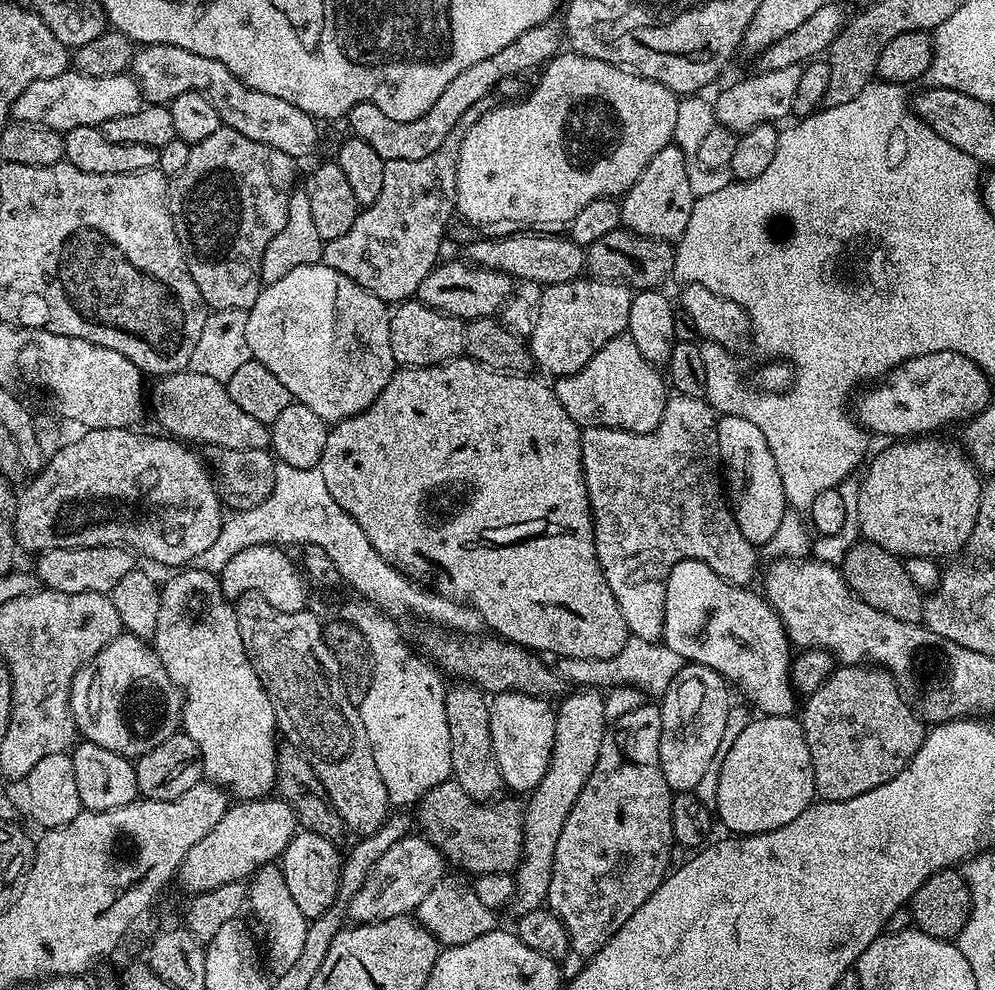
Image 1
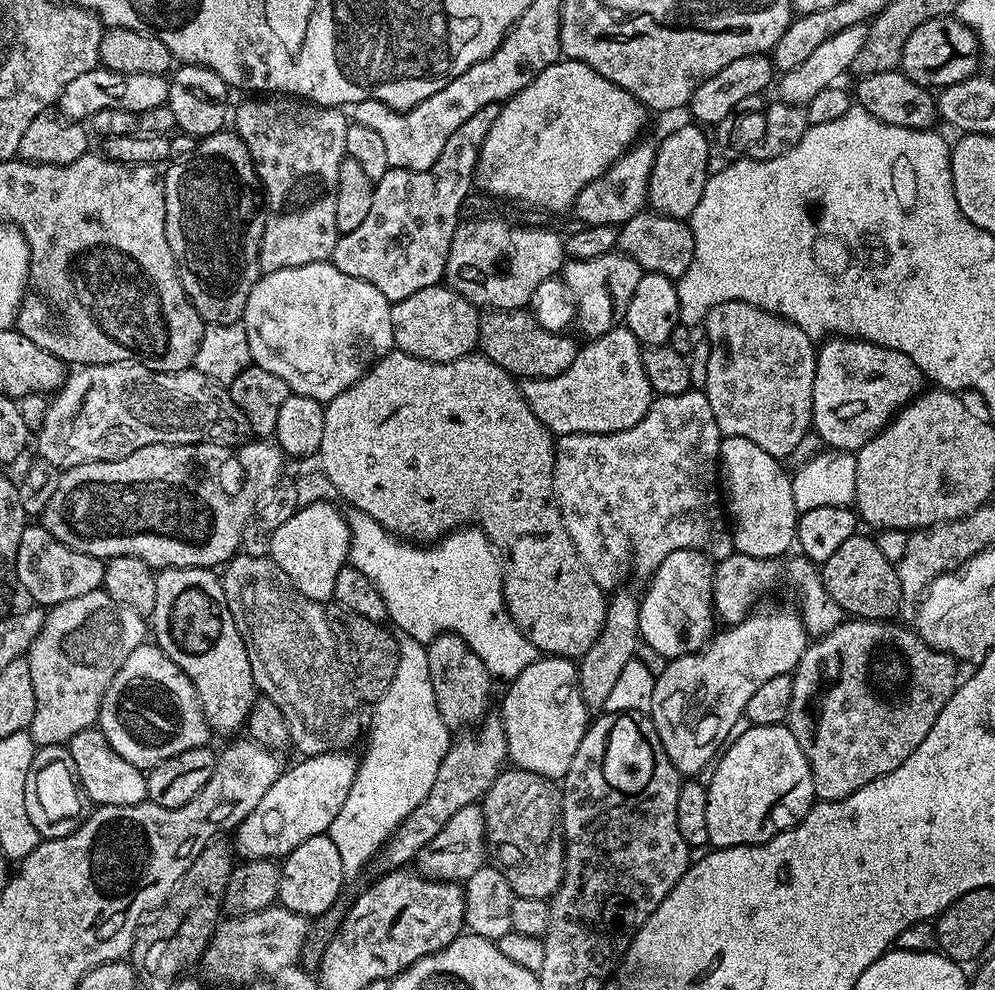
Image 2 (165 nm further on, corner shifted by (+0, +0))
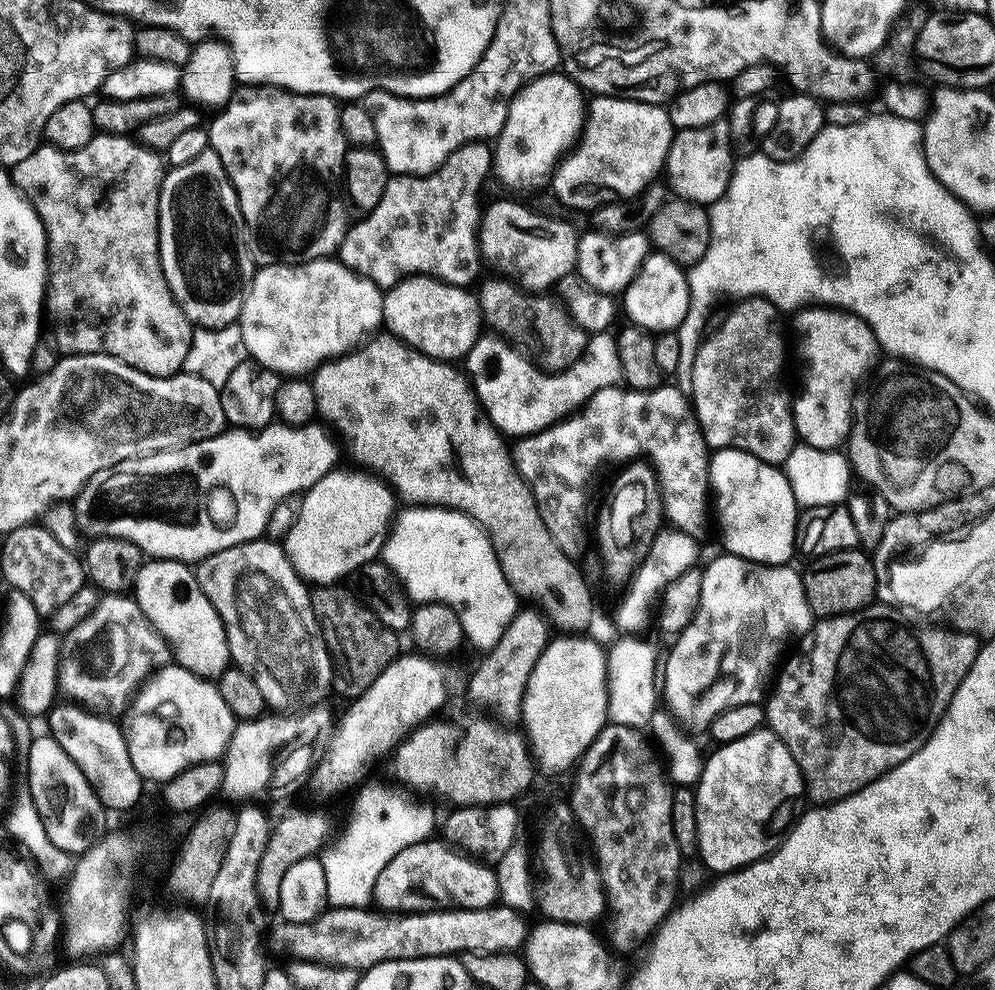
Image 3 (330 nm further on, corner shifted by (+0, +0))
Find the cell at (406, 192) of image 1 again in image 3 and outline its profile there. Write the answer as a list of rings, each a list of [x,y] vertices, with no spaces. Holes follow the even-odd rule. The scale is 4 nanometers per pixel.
[[[487,143],[463,144],[440,168],[428,176],[393,175],[384,185],[378,198],[378,206],[367,209],[356,225],[344,233],[338,249],[338,259],[352,272],[366,277],[382,290],[393,288],[407,276],[435,276],[448,284],[471,285],[471,280],[482,269],[482,257],[478,243],[478,229],[482,215],[480,187],[494,168],[494,152]]]

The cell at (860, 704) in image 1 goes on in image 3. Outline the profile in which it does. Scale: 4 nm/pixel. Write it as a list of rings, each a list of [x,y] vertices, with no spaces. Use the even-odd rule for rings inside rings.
[[[873,603],[860,612],[847,612],[841,616],[817,619],[813,623],[811,632],[799,641],[800,649],[797,650],[796,656],[790,657],[791,655],[789,655],[783,661],[766,700],[767,727],[771,728],[774,734],[778,734],[778,738],[782,738],[782,742],[786,742],[790,754],[794,754],[794,762],[798,762],[800,772],[804,776],[807,799],[812,799],[811,803],[816,806],[833,804],[835,800],[841,800],[862,790],[862,786],[874,782],[879,776],[890,770],[894,770],[899,764],[906,762],[906,758],[910,758],[910,754],[918,751],[928,741],[928,735],[935,730],[937,722],[950,706],[950,698],[954,698],[954,690],[960,685],[962,678],[966,678],[978,651],[977,637],[958,631],[928,632],[923,636],[918,629],[904,624],[903,618],[895,612],[895,610],[897,611],[895,607],[887,608],[886,605],[880,603]],[[948,655],[952,655],[952,664],[948,664],[947,658],[944,657]]]

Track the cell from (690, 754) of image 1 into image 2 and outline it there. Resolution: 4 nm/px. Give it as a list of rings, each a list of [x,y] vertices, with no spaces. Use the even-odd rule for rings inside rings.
[[[760,606],[731,626],[733,628],[728,628],[725,632],[717,631],[700,651],[679,656],[676,660],[668,660],[665,668],[656,676],[650,715],[670,762],[684,778],[699,777],[699,772],[704,767],[707,769],[717,759],[718,753],[736,732],[736,724],[745,715],[750,694],[754,694],[758,686],[770,682],[770,678],[791,673],[810,643],[808,631],[804,629],[804,621],[795,607]]]

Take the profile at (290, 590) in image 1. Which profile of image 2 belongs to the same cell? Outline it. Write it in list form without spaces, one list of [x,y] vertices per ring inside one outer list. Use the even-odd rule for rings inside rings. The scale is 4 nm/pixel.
[[[315,500],[313,504],[297,507],[283,517],[278,527],[271,529],[271,560],[276,563],[285,580],[306,598],[328,602],[334,596],[338,574],[349,563],[348,551],[352,535],[348,529],[347,515],[328,500]]]

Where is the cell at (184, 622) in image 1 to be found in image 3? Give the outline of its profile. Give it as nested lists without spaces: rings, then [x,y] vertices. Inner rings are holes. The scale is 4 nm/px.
[[[149,559],[138,570],[134,599],[142,614],[172,649],[175,663],[205,678],[219,677],[229,667],[224,623],[198,586],[196,573],[183,560]]]

